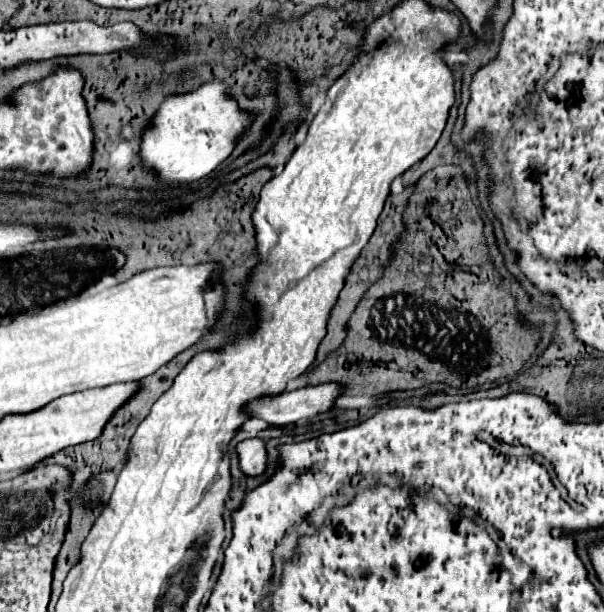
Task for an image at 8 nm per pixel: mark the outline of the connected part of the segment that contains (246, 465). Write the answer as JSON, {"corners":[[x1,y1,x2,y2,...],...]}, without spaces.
{"corners":[[250,438,238,444,238,456,240,456,240,468,248,476,260,476,264,474,268,466,268,452,264,446,264,440]]}

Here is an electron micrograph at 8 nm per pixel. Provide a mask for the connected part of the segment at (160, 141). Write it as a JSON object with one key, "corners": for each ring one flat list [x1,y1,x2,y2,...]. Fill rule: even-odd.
{"corners":[[206,82,206,86,200,86,196,92,190,92,188,96,170,96,170,98,166,98,166,102,160,106,158,114,152,118,152,126,150,126,148,130,142,132,140,156,142,156,144,166,154,168,154,170,162,176,162,182,166,182,166,184,174,184,174,182,194,182,194,180,200,180,202,176,210,174,210,172,212,172,222,160,226,160,226,158,230,156,230,152,232,152,232,148,234,148,234,140,236,140,236,136,240,136,248,124,250,124,250,116,248,116,248,112,242,112,242,110,238,108,238,104,226,94,226,84,224,84,224,82]]}

